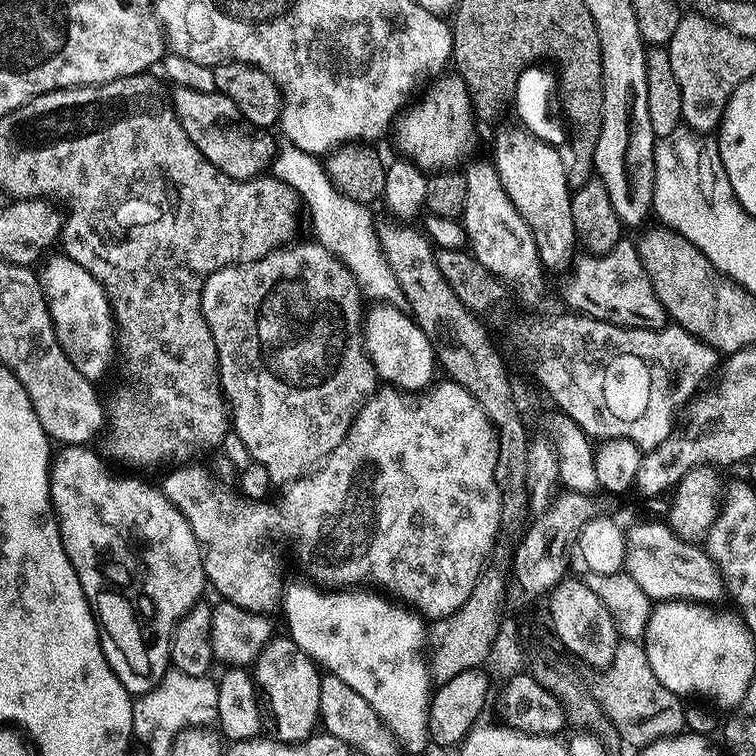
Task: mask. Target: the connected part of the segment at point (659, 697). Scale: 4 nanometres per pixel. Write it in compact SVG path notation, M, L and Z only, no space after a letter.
M622 642L616 648L614 662L603 671L600 685L595 685L596 701L602 706L606 718L618 730L625 745L643 746L653 744L670 736L679 736L685 731L685 701L675 696L662 682L658 682L654 670L650 670L650 658L640 642Z

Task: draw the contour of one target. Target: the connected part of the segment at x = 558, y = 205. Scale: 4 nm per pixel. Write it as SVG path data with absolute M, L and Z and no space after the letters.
M523 126L500 128L492 140L490 159L498 170L498 178L514 202L514 210L522 214L534 242L538 246L540 263L545 269L567 269L578 252L574 218L570 214L572 192L568 182L566 160L560 157L561 149L539 140Z

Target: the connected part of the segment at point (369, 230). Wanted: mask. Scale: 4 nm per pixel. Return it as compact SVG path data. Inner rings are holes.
M284 142L281 145L281 148L279 145L275 149L270 161L271 175L287 184L302 201L303 207L304 204L308 207L308 216L312 219L312 232L316 235L313 237L351 270L355 281L358 282L361 295L367 301L405 309L405 294L381 252L374 221L372 222L368 214L369 209L346 198L338 191L329 178L327 167L317 157L298 150L298 146L293 144Z

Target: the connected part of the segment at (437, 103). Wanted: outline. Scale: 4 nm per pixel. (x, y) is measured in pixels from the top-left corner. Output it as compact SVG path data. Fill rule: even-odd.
M448 74L437 79L430 91L416 106L415 104L399 119L395 125L396 144L401 153L408 155L418 167L436 170L441 166L452 166L460 156L460 143L463 142L464 124L456 116L467 114L468 91L464 81L455 74ZM449 75L449 76L448 76ZM448 76L448 77L447 77ZM445 79L445 80L444 80Z

